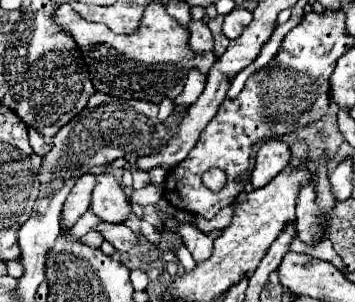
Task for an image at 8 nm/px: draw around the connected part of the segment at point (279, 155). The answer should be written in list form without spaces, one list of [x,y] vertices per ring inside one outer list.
[[[280,138],[260,144],[256,154],[256,166],[252,172],[252,188],[262,188],[288,164],[290,164],[290,148]]]

